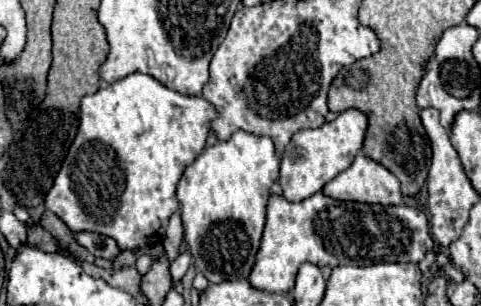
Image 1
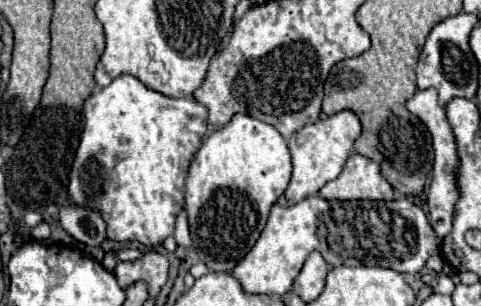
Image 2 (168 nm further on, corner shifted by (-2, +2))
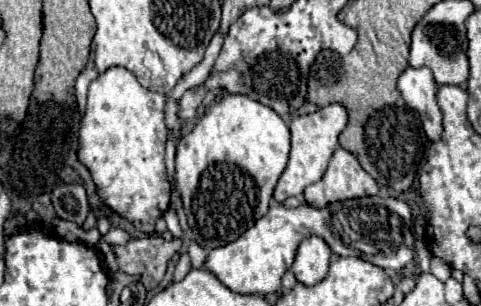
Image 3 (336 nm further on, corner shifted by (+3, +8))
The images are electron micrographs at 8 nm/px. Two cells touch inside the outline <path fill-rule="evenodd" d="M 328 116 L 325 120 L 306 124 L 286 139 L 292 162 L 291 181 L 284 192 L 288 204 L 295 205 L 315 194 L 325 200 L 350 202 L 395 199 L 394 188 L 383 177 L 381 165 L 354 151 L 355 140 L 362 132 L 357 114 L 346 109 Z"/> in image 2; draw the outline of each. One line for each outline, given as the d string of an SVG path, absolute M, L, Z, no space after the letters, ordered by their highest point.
M346 109L328 116L325 120L306 124L286 139L292 162L291 181L284 192L289 205L318 194L327 182L337 178L354 151L355 140L361 136L362 124L355 112Z
M355 151L345 162L341 174L327 182L318 195L325 200L350 202L391 201L396 198L393 186L381 173L381 165Z

